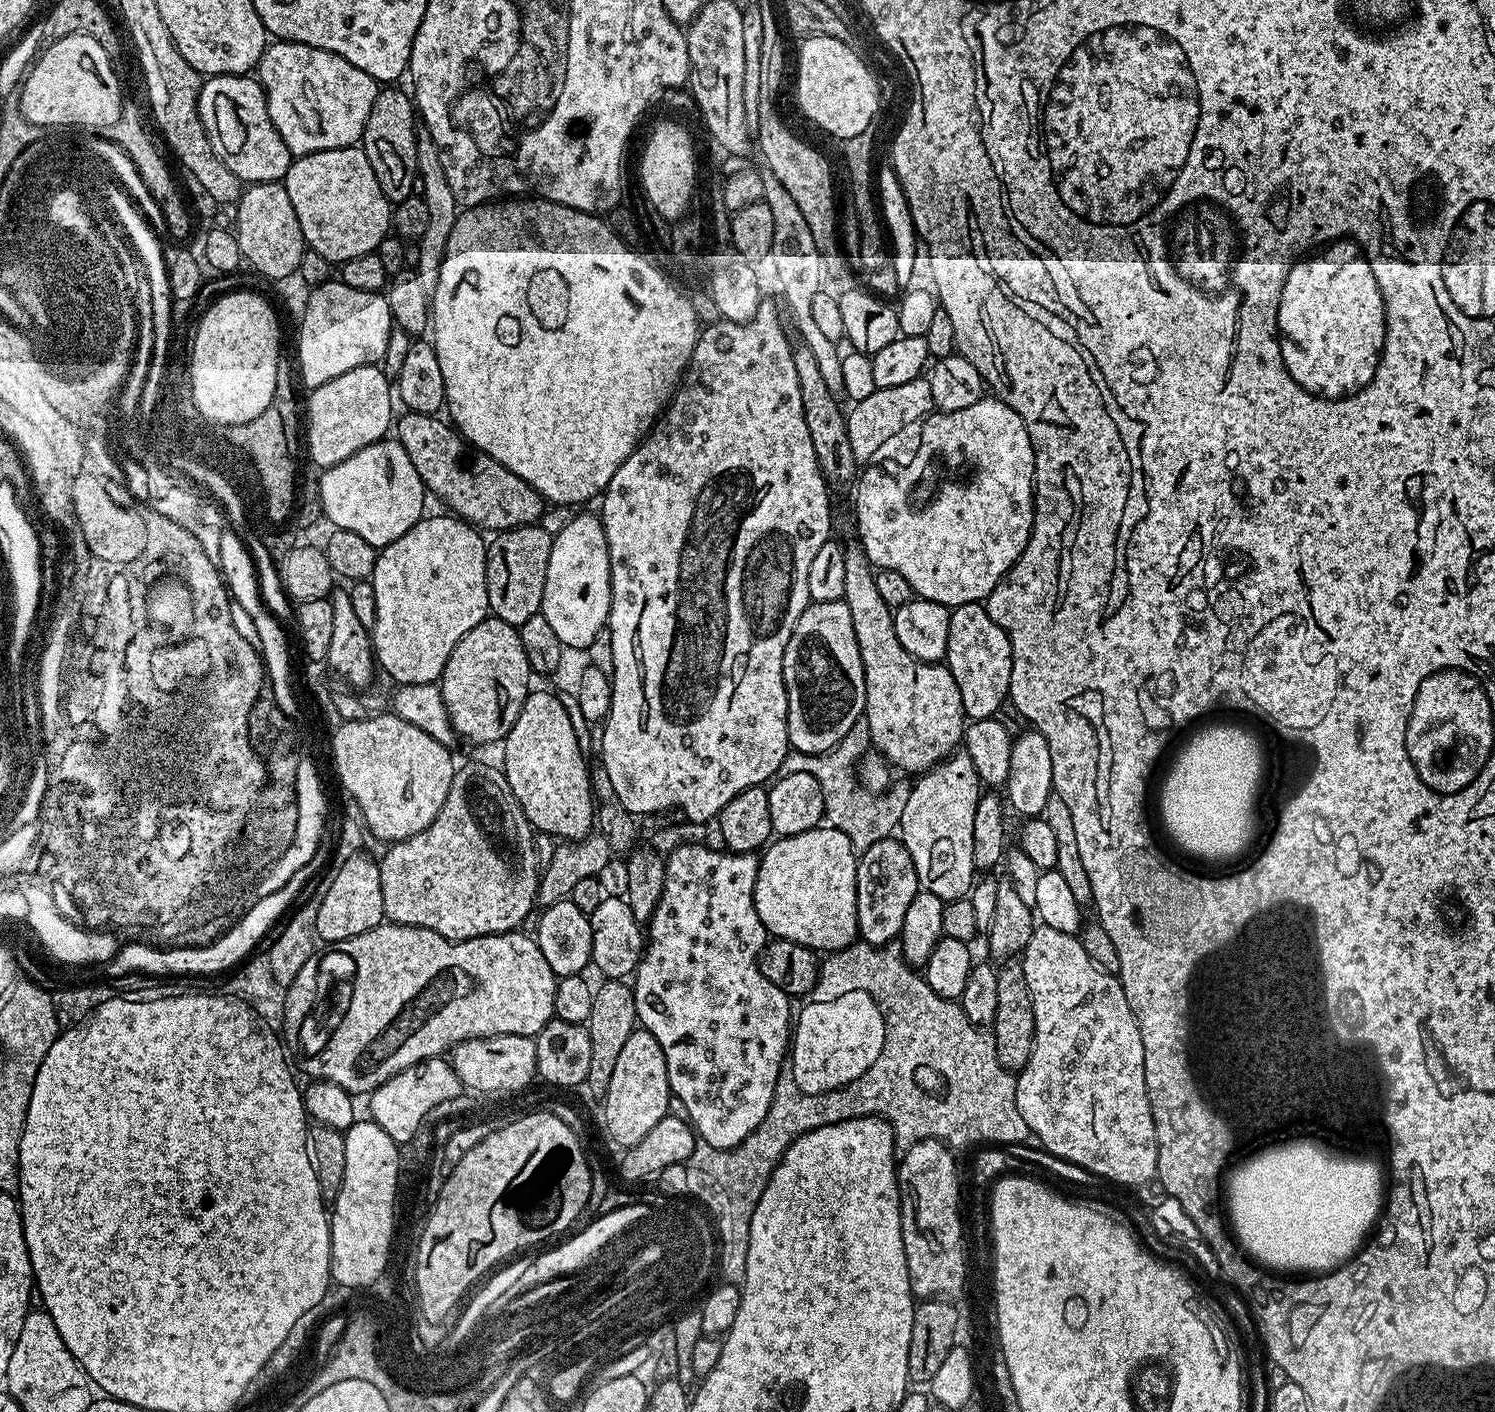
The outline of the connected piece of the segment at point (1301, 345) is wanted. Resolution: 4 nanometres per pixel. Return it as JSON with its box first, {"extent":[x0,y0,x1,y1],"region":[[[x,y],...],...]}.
{"extent":[1276,242,1385,395],"region":[[[1334,242],[1325,248],[1325,252],[1303,257],[1289,268],[1276,316],[1280,353],[1287,372],[1296,384],[1316,395],[1321,395],[1324,388],[1336,388],[1336,376],[1344,376],[1344,368],[1336,360],[1352,356],[1344,344],[1352,340],[1356,324],[1385,317],[1377,280],[1359,249],[1350,242]]]}

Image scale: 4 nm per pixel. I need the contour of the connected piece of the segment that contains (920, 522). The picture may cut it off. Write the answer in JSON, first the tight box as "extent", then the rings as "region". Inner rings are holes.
{"extent":[855,398,1036,606],"region":[[[981,398],[978,402],[974,402],[974,406],[966,406],[966,410],[954,410],[953,412],[933,411],[924,417],[915,425],[914,434],[922,434],[924,438],[928,436],[926,444],[938,444],[938,440],[944,440],[946,444],[946,458],[952,458],[952,462],[944,464],[938,480],[936,480],[936,488],[924,490],[924,492],[916,492],[910,496],[898,496],[890,494],[888,496],[888,476],[878,476],[876,472],[859,473],[858,479],[855,481],[856,488],[856,530],[860,534],[858,543],[863,548],[863,552],[872,566],[885,572],[897,572],[902,574],[902,578],[906,578],[906,582],[910,582],[913,593],[921,600],[933,600],[939,604],[947,604],[955,606],[957,604],[974,604],[983,601],[994,590],[994,586],[1000,581],[1011,568],[1016,565],[1016,560],[1024,552],[1028,539],[1032,537],[1032,513],[1034,511],[1034,481],[1036,479],[1036,451],[1032,448],[1030,442],[1030,434],[1026,430],[1024,420],[1015,410],[999,398]],[[962,458],[964,462],[968,462],[968,486],[956,486],[956,460]]]}

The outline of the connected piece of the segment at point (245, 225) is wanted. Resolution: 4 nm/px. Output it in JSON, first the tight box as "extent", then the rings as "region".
{"extent":[234,183,306,282],"region":[[[283,183],[248,184],[234,205],[234,231],[241,257],[262,275],[269,276],[269,281],[275,282],[299,269],[306,245],[298,214],[294,214],[294,205]]]}

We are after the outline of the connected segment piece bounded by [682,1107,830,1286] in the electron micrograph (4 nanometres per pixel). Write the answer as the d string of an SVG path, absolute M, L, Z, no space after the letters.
M776 1107L769 1110L765 1119L745 1138L736 1148L719 1148L703 1142L694 1146L694 1154L682 1165L684 1184L690 1195L705 1204L711 1219L714 1221L715 1231L718 1233L718 1272L729 1284L743 1285L746 1274L746 1254L750 1250L750 1218L754 1218L754 1210L758 1206L758 1198L762 1198L762 1190L770 1182L778 1162L786 1149L804 1132L813 1132L830 1124L830 1118L776 1118Z

